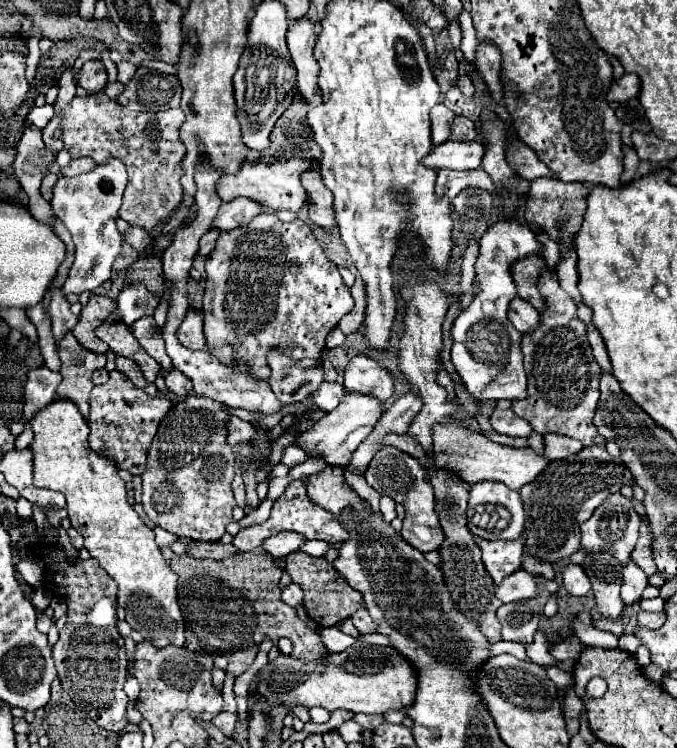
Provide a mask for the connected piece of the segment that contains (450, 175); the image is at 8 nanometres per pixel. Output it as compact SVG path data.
M438 170L436 180L436 196L448 196L454 198L464 188L480 188L486 192L496 192L496 184L492 184L492 178L482 170Z

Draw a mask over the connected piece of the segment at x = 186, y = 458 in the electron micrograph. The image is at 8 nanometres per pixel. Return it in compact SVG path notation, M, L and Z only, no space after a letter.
M190 394L184 402L174 404L174 408L164 416L148 448L146 470L142 472L142 506L154 524L176 536L218 542L224 536L228 522L232 520L232 508L236 502L230 484L234 478L236 458L234 450L226 442L226 418L230 418L230 414L226 412L224 404Z

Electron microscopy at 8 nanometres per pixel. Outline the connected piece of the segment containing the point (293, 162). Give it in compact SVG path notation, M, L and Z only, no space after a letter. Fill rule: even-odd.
M290 158L290 160L278 160L274 164L264 164L264 162L250 162L246 160L244 166L236 174L222 174L220 180L216 182L216 194L220 196L222 202L232 202L234 198L246 196L254 202L260 202L262 206L268 206L270 210L292 210L298 212L306 204L306 192L300 182L300 174L304 170L310 170L312 162L310 160L300 160L300 158Z

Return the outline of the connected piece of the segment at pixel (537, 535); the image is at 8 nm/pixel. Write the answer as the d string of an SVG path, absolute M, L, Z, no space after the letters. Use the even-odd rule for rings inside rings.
M588 446L576 456L548 462L544 472L540 472L532 484L524 484L524 488L520 488L526 512L524 554L550 564L570 558L576 548L580 548L580 524L584 524L584 520L592 516L594 508L610 494L620 492L626 482L634 482L630 470L620 464L618 458L612 458L604 446Z

